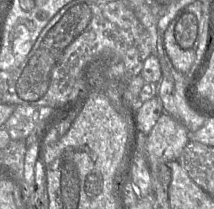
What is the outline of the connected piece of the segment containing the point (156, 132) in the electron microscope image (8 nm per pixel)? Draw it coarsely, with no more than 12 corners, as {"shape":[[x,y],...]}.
{"shape":[[168,113],[147,134],[146,160],[177,160],[190,140]]}

